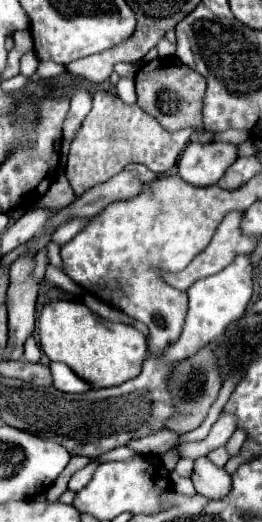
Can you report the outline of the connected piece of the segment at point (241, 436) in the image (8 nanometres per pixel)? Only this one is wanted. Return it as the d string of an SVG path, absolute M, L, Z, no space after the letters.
M240 429L234 431L232 436L230 437L228 443L226 444L226 448L230 457L236 456L246 440L246 433Z

